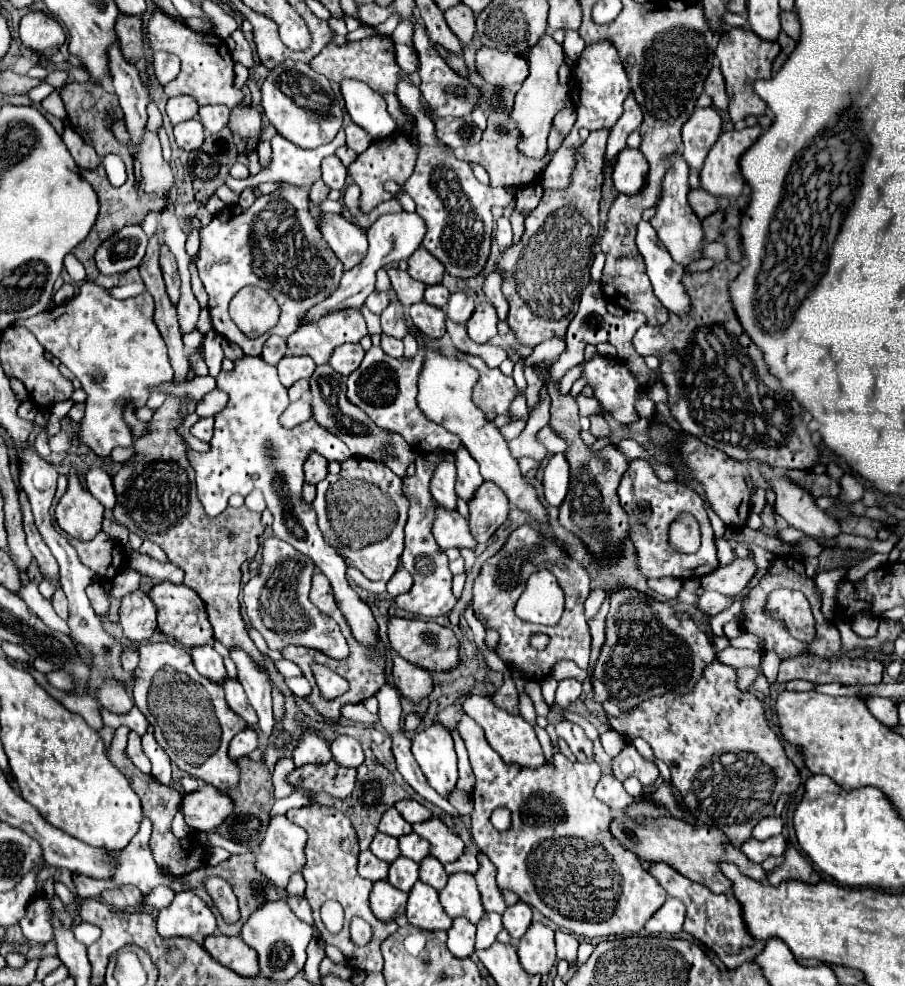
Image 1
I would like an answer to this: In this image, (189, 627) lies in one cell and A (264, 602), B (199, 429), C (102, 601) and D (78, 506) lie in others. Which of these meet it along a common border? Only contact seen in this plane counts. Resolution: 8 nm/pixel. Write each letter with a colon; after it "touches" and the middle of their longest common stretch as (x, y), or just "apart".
A: apart
B: apart
C: apart
D: apart

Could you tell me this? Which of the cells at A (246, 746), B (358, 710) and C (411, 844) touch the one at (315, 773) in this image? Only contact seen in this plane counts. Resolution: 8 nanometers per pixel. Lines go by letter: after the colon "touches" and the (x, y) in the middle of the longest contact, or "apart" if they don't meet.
A: apart
B: apart
C: apart

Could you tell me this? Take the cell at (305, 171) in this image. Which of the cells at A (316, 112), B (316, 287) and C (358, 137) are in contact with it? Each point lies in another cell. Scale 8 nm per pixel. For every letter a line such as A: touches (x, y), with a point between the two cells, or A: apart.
A: touches (310, 148)
B: touches (294, 185)
C: touches (344, 136)

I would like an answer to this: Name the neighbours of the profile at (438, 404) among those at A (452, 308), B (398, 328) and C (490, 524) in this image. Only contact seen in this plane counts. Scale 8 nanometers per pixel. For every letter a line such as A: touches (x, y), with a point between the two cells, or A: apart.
A: apart
B: apart
C: touches (501, 490)

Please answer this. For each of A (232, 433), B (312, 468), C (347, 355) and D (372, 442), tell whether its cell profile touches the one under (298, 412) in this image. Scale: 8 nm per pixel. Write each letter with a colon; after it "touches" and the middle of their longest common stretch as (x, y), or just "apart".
A: touches (294, 426)
B: apart
C: apart
D: touches (310, 405)

